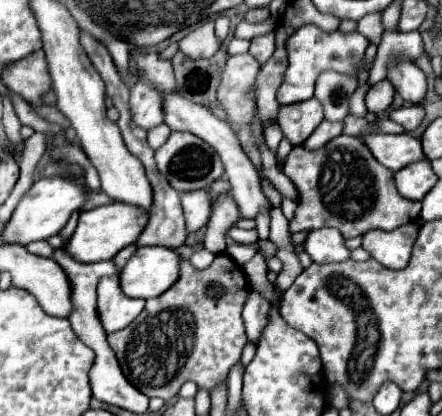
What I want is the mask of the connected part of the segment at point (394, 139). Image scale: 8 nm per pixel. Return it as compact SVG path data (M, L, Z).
M373 133L373 135L365 135L363 143L369 147L373 157L391 171L399 171L413 161L425 159L419 139L407 133L401 135Z

